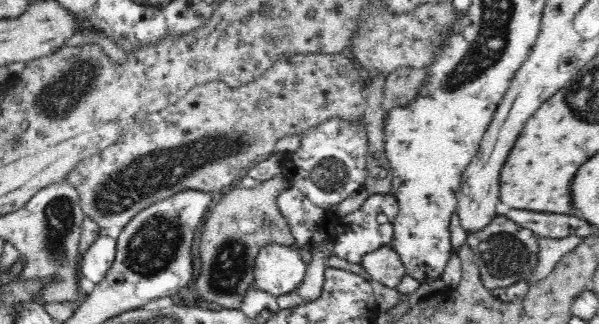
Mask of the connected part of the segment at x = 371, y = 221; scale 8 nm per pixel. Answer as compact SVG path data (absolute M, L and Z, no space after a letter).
M391 192L383 195L369 195L359 210L336 220L336 240L332 246L333 255L350 262L350 264L358 264L365 254L378 250L384 244L391 244L394 234L393 222L398 210L398 201Z

